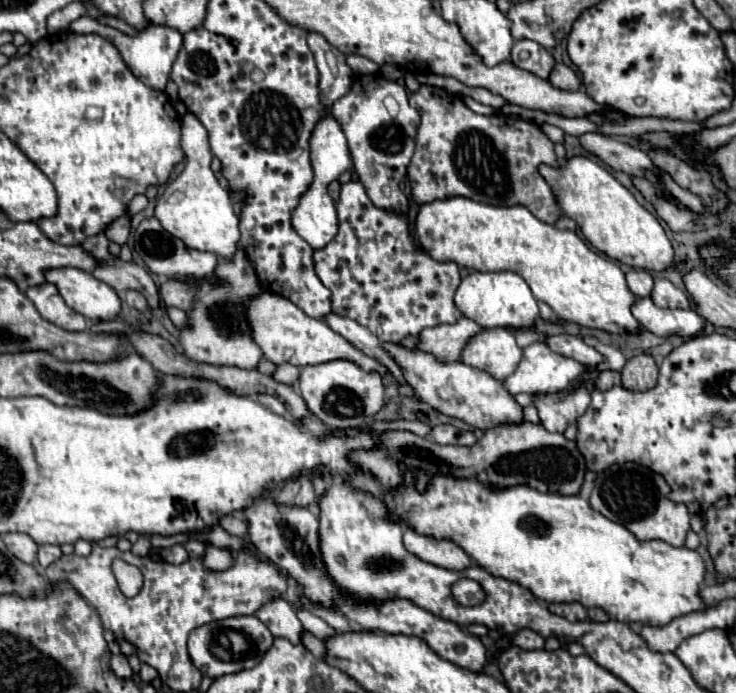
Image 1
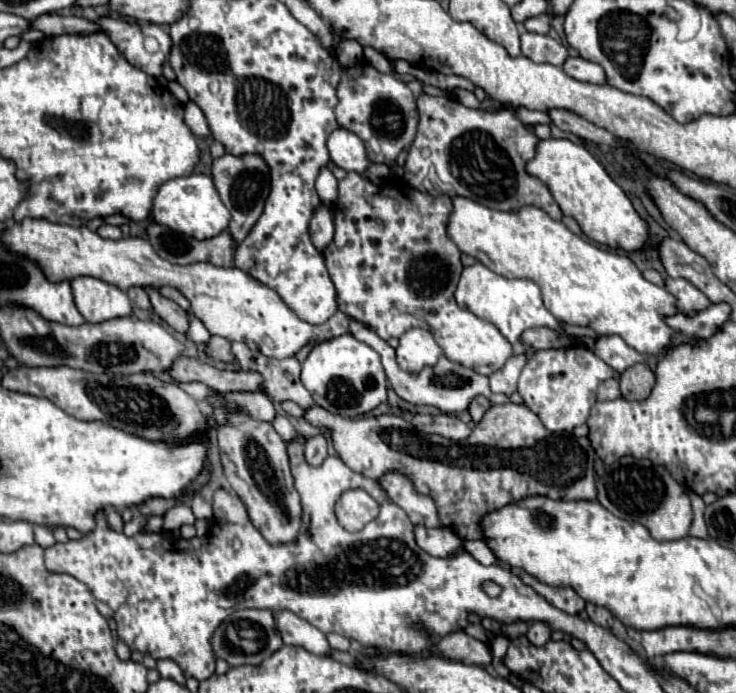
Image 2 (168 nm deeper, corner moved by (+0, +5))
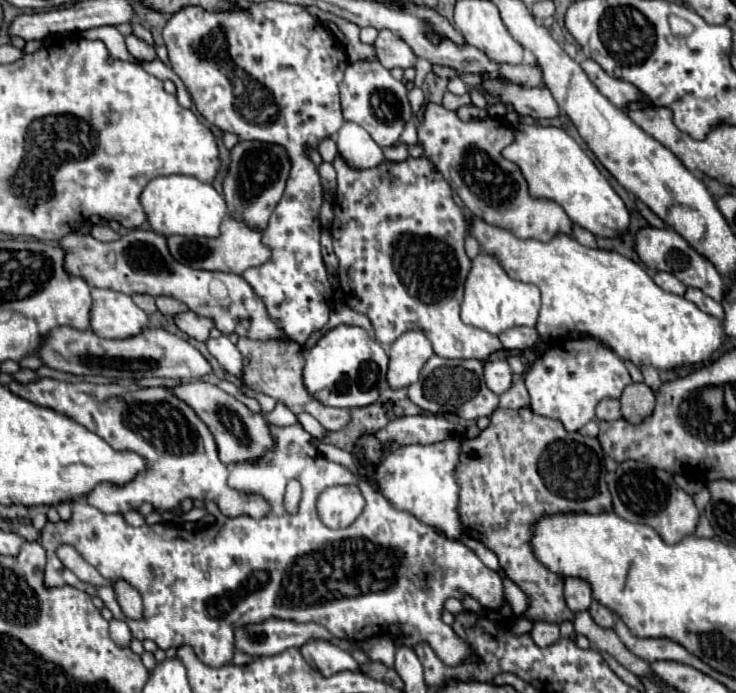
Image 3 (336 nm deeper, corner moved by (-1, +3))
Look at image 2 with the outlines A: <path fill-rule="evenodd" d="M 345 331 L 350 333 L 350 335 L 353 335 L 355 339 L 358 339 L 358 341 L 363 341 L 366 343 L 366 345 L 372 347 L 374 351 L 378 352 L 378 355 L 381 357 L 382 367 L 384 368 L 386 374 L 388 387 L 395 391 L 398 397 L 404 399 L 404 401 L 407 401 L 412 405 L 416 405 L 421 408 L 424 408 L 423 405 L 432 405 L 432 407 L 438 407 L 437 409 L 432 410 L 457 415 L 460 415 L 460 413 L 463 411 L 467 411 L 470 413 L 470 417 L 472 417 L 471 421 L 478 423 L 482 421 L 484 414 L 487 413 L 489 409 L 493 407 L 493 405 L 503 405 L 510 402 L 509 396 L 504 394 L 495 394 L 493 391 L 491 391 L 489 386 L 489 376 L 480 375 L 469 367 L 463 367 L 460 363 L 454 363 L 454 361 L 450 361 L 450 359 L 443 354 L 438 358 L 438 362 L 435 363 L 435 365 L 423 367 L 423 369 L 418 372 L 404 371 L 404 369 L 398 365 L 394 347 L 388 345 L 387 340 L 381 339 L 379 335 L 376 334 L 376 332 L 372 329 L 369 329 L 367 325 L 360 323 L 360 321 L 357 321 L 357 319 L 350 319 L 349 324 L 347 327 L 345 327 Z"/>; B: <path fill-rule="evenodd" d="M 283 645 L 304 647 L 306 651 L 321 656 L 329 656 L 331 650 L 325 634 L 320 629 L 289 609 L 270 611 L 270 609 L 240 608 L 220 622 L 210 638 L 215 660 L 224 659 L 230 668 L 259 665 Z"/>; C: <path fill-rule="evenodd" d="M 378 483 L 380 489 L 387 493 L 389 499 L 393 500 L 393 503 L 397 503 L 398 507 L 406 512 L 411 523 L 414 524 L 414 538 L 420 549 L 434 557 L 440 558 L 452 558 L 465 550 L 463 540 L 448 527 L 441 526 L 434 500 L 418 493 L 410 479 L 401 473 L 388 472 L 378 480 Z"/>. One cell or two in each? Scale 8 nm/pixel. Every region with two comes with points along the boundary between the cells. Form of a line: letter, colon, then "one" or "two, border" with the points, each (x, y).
A: two, border (493, 404), (483, 394), (478, 394), (467, 405), (467, 410)
B: two, border (273, 611), (274, 626), (283, 644)
C: two, border (414, 525), (427, 526), (440, 526)

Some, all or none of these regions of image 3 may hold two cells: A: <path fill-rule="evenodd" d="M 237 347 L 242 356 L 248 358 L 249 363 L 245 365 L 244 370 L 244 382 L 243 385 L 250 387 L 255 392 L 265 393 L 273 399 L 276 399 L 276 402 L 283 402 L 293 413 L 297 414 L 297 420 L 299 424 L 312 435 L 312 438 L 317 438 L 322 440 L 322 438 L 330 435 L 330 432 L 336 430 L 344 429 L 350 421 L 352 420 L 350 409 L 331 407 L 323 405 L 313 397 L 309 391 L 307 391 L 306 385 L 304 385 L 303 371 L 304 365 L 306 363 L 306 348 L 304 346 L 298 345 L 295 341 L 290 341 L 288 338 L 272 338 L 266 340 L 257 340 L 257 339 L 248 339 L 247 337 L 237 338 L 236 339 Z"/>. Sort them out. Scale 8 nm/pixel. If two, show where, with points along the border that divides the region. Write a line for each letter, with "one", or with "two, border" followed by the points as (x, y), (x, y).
A: two, border (297, 414), (308, 412), (329, 432)

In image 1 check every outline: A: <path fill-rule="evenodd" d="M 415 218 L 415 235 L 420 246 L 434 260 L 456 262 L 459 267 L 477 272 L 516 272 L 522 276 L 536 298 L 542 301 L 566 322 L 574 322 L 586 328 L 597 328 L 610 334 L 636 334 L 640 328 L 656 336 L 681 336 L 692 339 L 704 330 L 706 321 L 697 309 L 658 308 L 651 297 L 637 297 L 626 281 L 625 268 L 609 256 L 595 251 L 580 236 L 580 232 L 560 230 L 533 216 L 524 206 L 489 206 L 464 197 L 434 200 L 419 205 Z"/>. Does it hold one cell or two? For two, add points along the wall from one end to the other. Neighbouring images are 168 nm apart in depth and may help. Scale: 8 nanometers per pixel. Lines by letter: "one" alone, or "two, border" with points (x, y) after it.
A: two, border (637, 297), (630, 311), (641, 326)

